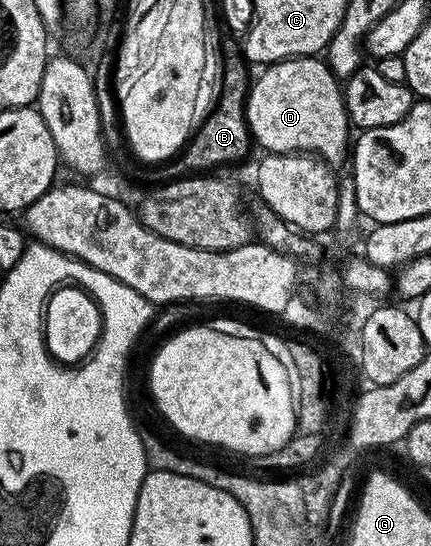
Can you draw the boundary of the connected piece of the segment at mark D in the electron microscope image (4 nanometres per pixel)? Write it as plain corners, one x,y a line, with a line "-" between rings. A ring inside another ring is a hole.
321,57
286,58
283,62
272,62
262,75
253,79
250,95
246,97
246,119
255,143
271,154
309,154
317,156
327,164
347,161
352,146
352,127
346,115
342,99
343,87

